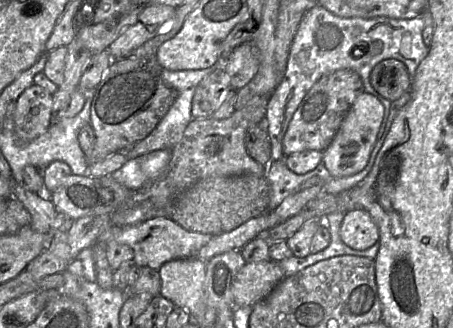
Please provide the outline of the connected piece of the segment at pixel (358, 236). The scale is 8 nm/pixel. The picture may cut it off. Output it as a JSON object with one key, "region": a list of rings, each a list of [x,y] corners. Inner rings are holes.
{"region":[[[365,210],[346,212],[339,235],[348,247],[355,250],[367,250],[380,239],[378,225]]]}

